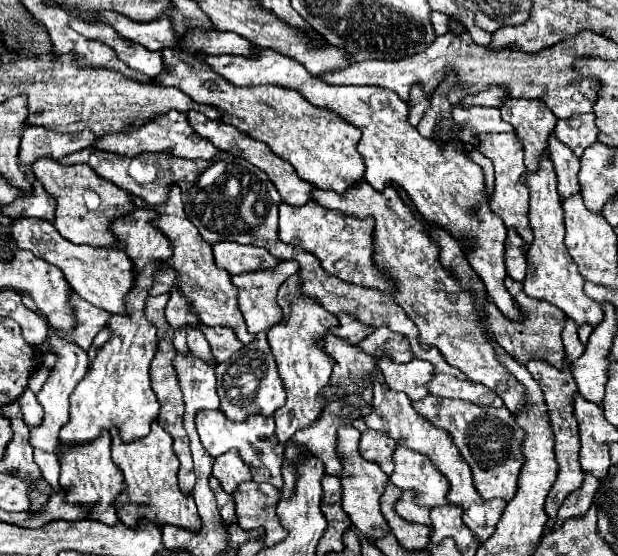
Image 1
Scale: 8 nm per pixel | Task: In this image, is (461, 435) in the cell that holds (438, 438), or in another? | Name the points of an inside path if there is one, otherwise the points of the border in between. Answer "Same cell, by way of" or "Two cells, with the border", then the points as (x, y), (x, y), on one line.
Two cells, with the border (414, 407), (432, 425), (445, 429), (448, 432), (454, 445), (457, 447), (461, 460), (468, 463), (472, 474)

